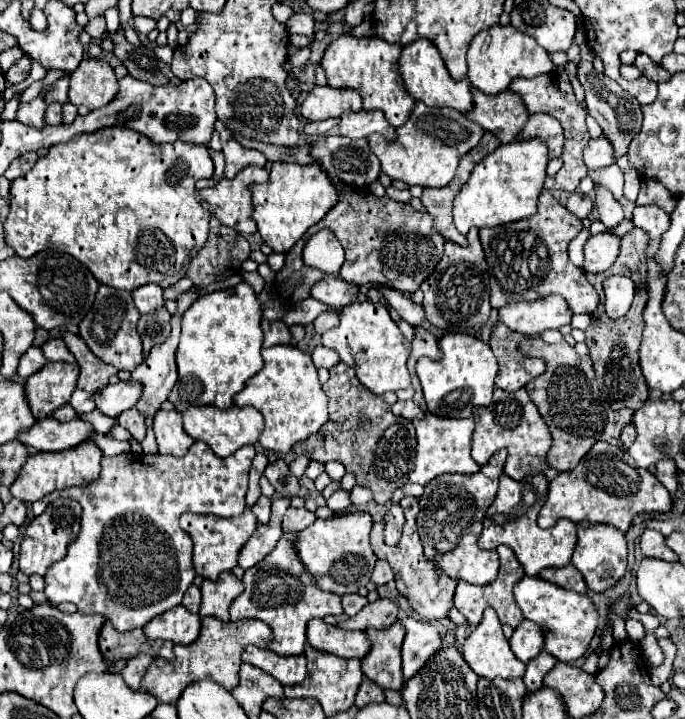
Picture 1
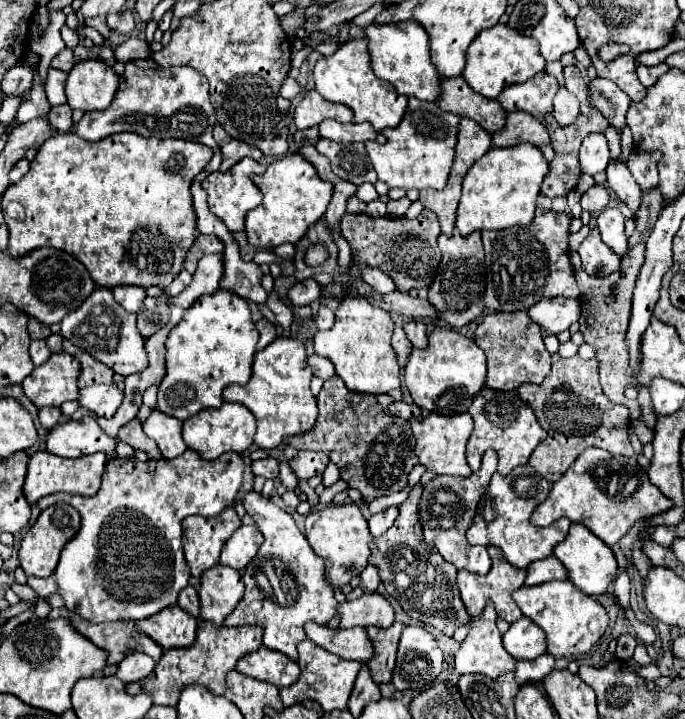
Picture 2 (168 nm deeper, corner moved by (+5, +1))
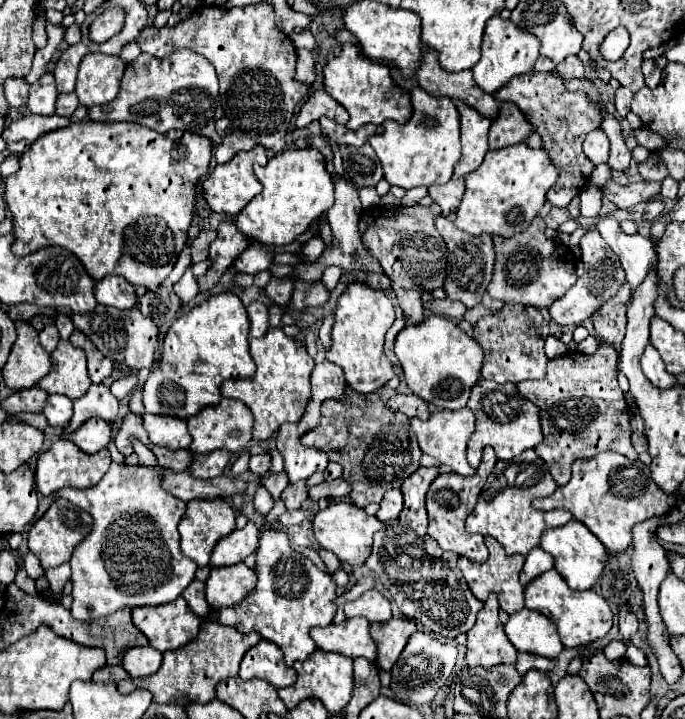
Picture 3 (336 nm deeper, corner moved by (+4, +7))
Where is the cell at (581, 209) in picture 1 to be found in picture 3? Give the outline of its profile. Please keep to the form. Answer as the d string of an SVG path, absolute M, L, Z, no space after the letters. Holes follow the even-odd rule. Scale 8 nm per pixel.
M609 180L607 184L603 184L601 192L617 208L629 208L629 206L635 206L643 200L651 200L653 196L657 196L659 188L661 188L659 182L637 182L637 184L621 186L621 184Z

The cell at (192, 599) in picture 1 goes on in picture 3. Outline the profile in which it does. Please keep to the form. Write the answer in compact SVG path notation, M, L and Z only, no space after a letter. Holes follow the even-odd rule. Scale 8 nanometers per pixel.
M193 580L193 582L185 588L185 592L183 592L181 596L187 600L189 608L191 608L195 614L205 616L205 614L209 612L209 604L207 604L207 600L205 600L205 584L203 584L203 582Z

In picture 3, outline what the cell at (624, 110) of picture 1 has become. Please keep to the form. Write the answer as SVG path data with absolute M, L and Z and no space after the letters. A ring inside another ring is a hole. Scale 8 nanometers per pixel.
M623 86L617 88L617 92L615 92L615 108L617 108L617 112L619 112L621 118L627 116L627 112L629 112L629 104L631 104L631 98L633 98L633 92L631 92L631 90L625 90Z

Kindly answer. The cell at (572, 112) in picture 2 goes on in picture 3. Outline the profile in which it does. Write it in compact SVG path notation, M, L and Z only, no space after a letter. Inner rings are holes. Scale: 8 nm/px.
M570 55L556 66L558 73L564 79L582 78L585 66L576 55Z

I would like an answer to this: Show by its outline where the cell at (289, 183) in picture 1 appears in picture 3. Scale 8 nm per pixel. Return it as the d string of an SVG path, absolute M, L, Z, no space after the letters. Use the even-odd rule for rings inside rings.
M315 148L279 152L267 166L255 164L255 176L263 184L263 192L239 212L235 226L259 244L283 246L293 242L333 206L333 180L325 170L323 154Z

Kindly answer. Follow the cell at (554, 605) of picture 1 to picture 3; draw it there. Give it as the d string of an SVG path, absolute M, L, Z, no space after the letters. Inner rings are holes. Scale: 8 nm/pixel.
M549 570L537 576L527 588L525 588L525 606L529 610L537 610L545 614L549 620L555 622L559 638L565 648L577 648L591 644L599 638L603 638L613 624L613 614L605 598L601 598L595 590L571 590L563 576L559 572Z

